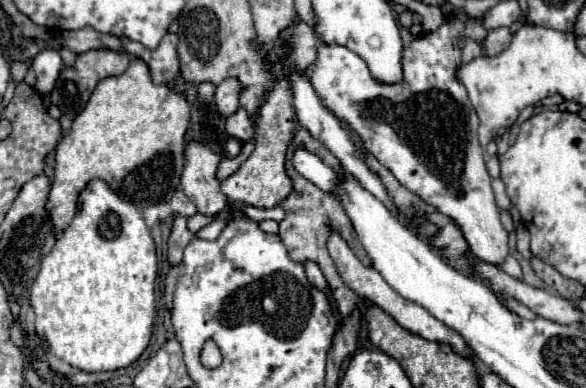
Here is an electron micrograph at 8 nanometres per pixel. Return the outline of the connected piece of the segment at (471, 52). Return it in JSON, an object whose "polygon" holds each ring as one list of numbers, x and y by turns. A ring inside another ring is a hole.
{"polygon":[[468,38,466,44,464,44,464,56,462,56,464,62,470,62,470,60,474,60,474,58,478,58,478,56,482,56,482,46]]}

